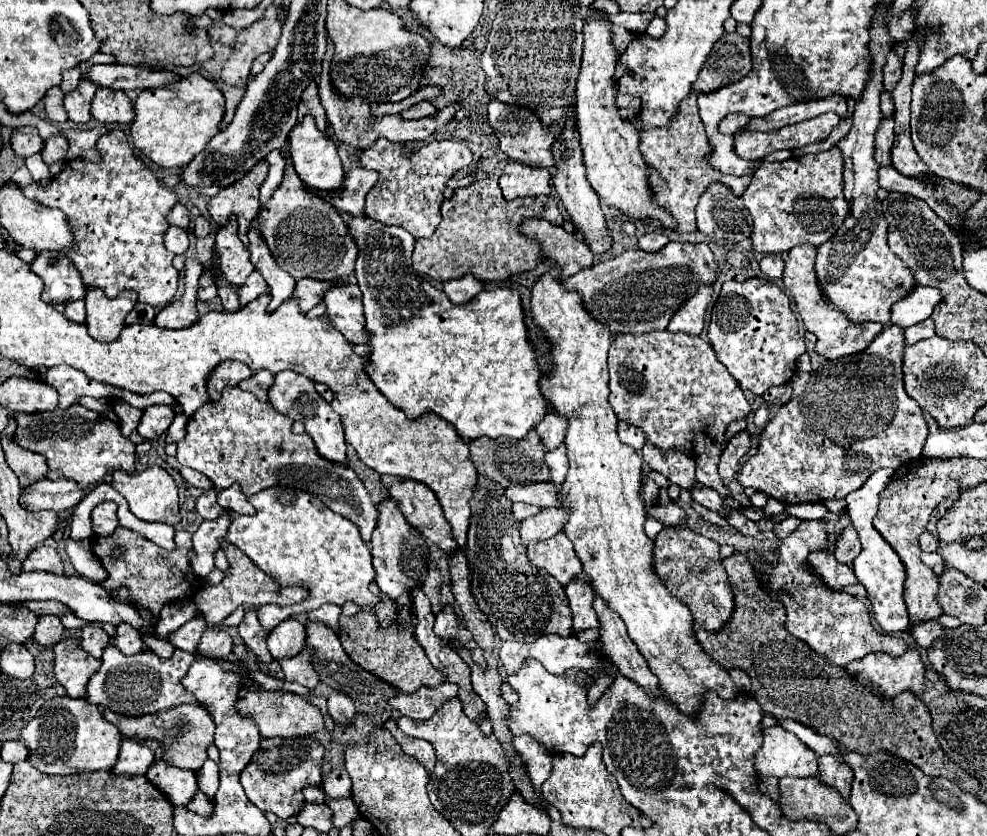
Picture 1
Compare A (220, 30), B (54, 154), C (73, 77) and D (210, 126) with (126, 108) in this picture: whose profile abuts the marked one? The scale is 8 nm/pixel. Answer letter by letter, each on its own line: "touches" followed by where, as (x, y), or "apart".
A: apart
B: apart
C: apart
D: touches (134, 113)

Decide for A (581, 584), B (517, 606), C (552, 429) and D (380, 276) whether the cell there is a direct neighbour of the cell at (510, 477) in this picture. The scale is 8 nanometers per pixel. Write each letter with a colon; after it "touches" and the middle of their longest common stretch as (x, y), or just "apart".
A: apart
B: touches (492, 479)
C: touches (541, 440)
D: touches (503, 436)

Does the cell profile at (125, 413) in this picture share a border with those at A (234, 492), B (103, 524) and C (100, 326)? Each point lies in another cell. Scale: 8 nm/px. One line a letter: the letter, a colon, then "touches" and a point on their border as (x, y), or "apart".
A: apart
B: apart
C: apart

